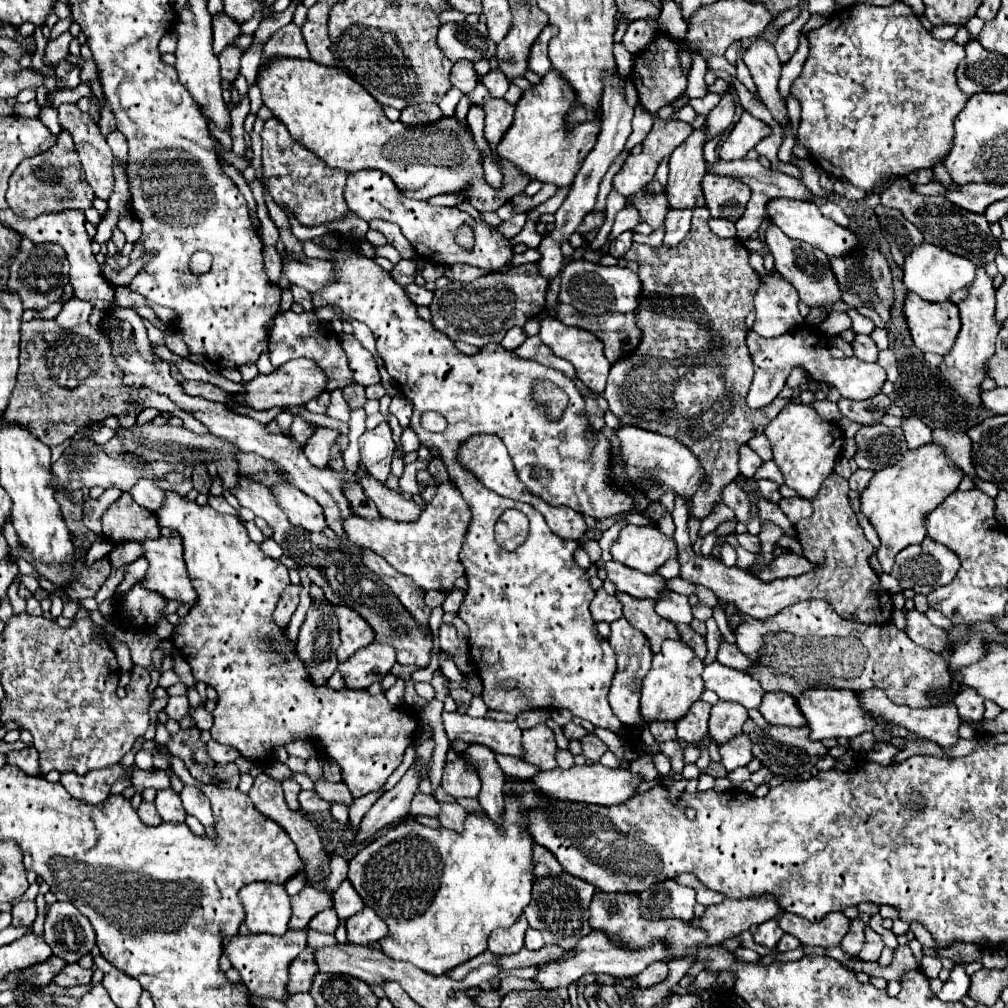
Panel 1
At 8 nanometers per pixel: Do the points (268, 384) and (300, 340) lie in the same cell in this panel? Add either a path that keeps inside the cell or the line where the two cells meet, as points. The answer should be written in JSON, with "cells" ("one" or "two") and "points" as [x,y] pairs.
{"cells":"two","points":[[276,368],[293,359],[310,359],[321,368],[321,371],[323,371],[328,380]]}

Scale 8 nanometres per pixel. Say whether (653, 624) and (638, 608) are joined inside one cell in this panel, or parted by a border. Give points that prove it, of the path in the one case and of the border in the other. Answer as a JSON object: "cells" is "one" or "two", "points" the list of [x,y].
{"cells":"one","points":[[648,613]]}

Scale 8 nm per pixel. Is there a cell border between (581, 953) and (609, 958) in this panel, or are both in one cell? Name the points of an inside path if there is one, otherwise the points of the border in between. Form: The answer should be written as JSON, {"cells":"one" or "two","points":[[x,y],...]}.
{"cells":"one","points":[[595,953]]}

